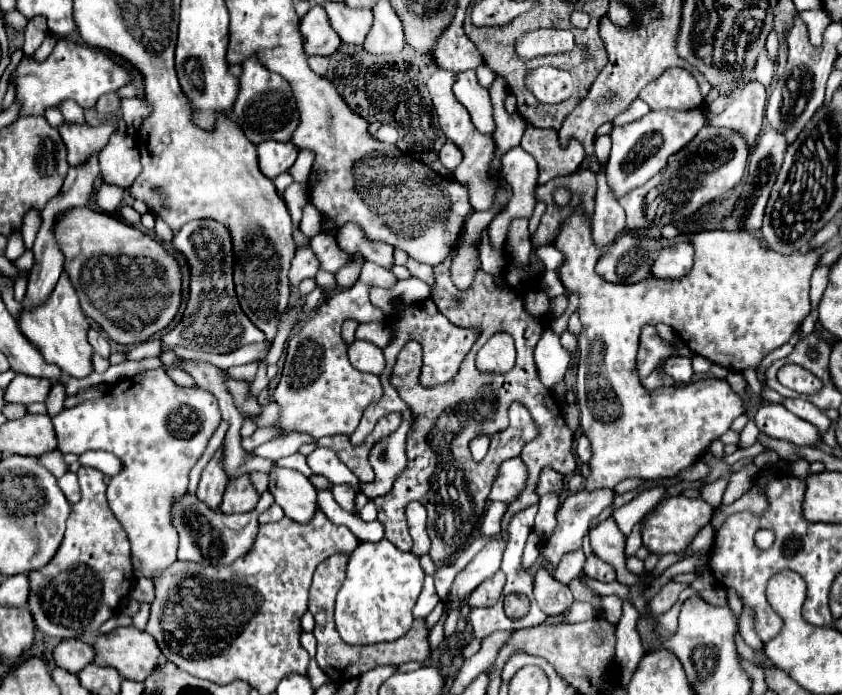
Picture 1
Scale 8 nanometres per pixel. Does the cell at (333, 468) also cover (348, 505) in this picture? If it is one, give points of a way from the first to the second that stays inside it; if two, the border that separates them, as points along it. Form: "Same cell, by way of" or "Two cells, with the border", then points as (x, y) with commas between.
Two cells, with the border (332, 486), (347, 484), (349, 485), (349, 487), (352, 487), (356, 491), (356, 493)

